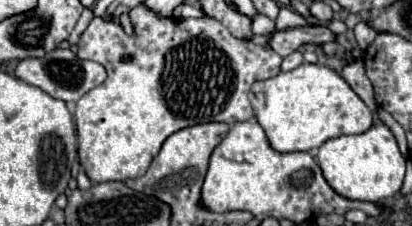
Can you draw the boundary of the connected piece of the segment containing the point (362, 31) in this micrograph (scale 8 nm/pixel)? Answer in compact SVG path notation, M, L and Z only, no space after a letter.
M362 20L362 22L358 22L356 28L354 28L354 36L356 36L358 46L360 46L362 50L366 50L368 44L372 44L374 38L378 36L378 30L374 30L368 20Z

